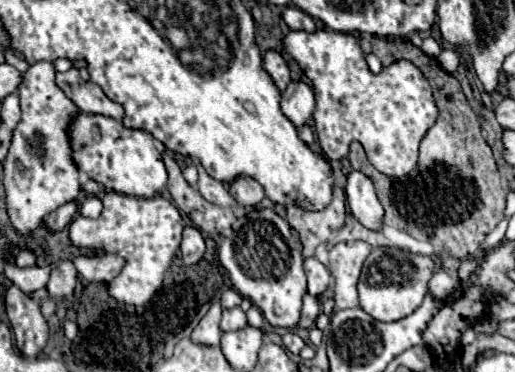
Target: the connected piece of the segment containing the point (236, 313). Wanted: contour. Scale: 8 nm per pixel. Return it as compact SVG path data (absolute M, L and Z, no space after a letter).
M240 307L224 309L220 319L220 331L236 331L246 327L246 313Z

